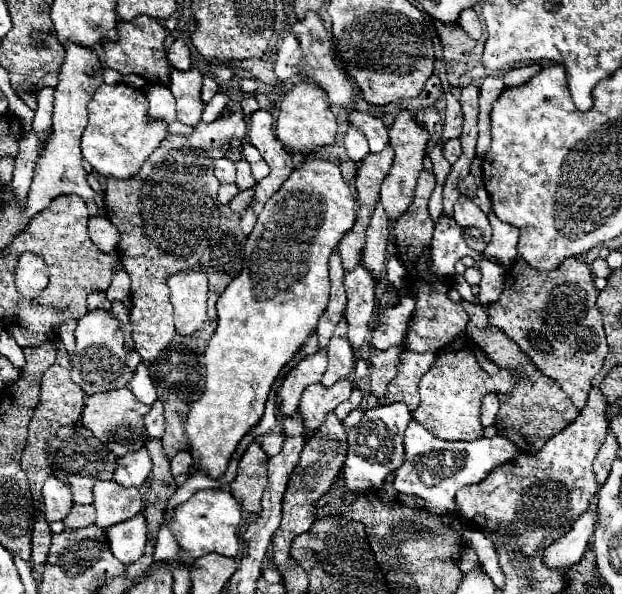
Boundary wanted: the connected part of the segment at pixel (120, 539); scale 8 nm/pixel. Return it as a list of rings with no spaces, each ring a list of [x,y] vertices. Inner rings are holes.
[[[143,513],[125,523],[109,527],[107,531],[109,531],[107,539],[111,543],[111,551],[121,563],[125,565],[135,563],[143,555],[143,547],[147,543],[147,523]]]

